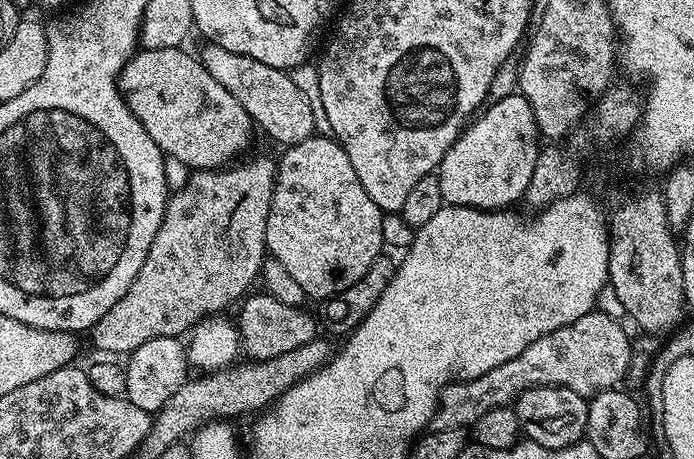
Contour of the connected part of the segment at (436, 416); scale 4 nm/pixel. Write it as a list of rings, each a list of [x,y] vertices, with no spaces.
[[[599,310],[587,312],[578,318],[578,322],[562,326],[562,330],[554,330],[538,338],[538,342],[530,342],[530,346],[526,346],[518,358],[510,358],[510,362],[502,362],[502,366],[494,366],[494,370],[486,370],[486,374],[473,380],[456,380],[446,385],[440,391],[440,402],[432,416],[431,431],[471,429],[482,414],[498,410],[498,406],[511,405],[527,388],[537,388],[540,384],[569,388],[585,398],[617,387],[630,366],[633,343],[620,323],[617,317],[607,316]]]

